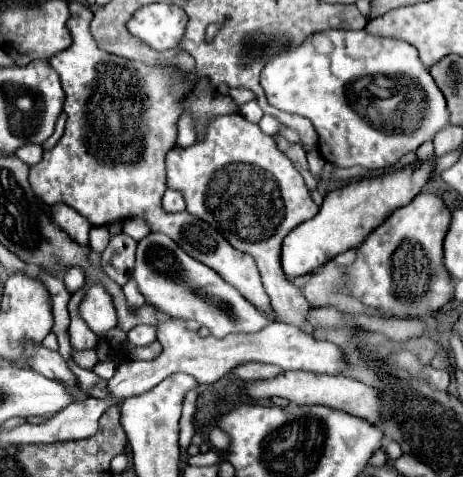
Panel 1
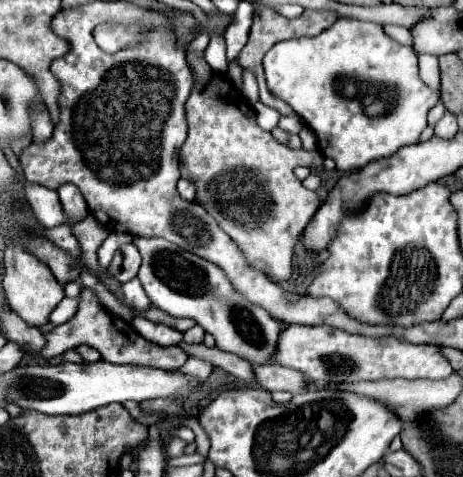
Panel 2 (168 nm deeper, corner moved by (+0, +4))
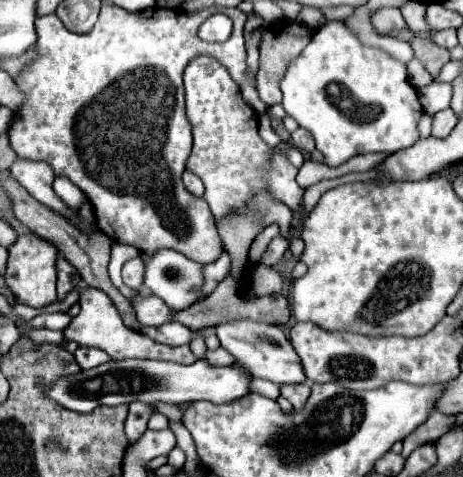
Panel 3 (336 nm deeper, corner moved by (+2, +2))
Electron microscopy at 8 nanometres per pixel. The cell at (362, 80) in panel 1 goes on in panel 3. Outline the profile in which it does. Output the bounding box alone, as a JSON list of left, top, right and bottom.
[281,21,423,167]

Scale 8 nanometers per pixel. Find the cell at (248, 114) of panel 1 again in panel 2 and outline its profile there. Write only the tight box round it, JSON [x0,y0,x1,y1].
[241,71,259,105]

